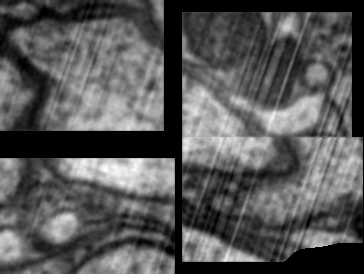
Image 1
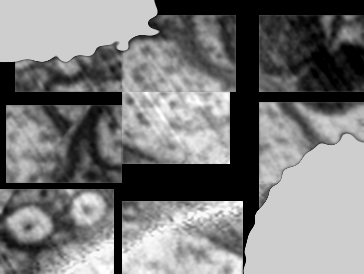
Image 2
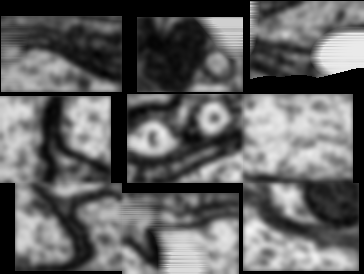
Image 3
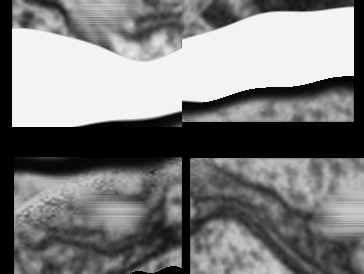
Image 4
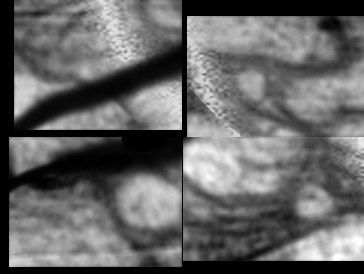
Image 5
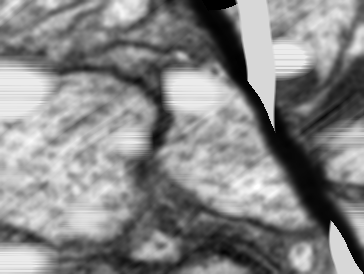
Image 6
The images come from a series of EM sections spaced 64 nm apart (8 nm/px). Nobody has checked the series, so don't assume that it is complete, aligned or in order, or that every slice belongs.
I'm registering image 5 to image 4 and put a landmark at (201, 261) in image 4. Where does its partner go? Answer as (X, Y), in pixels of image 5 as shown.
(335, 253)

